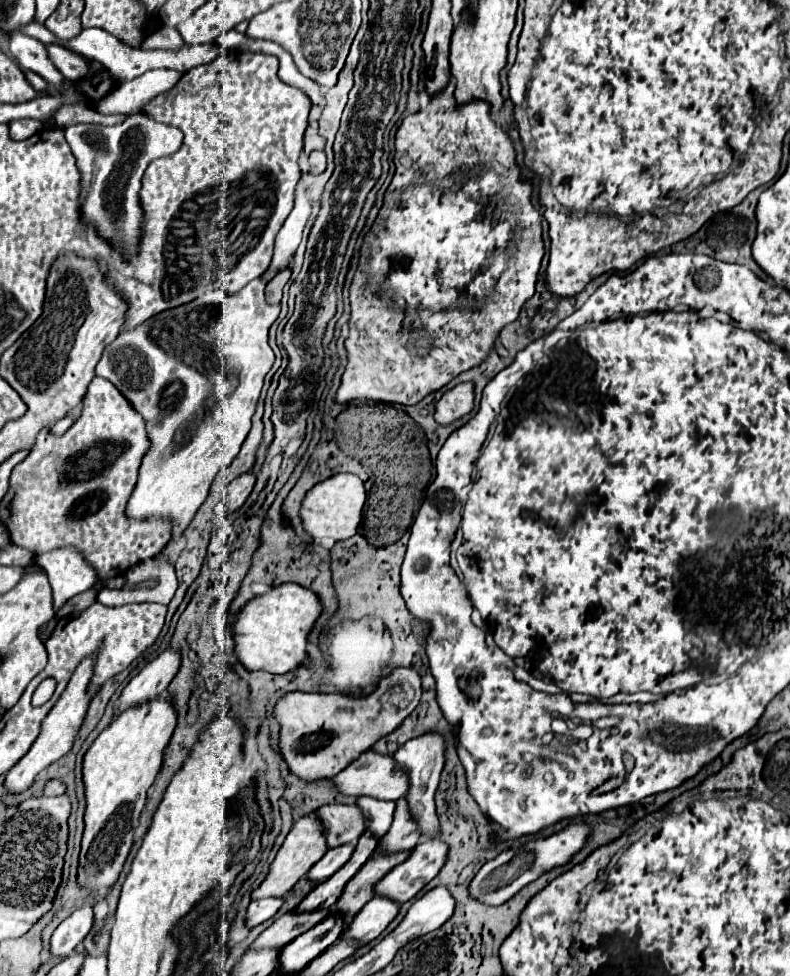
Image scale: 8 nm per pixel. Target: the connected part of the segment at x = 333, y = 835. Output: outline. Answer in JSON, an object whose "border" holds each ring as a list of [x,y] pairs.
{"border":[[[345,804],[321,806],[315,812],[317,812],[317,818],[325,822],[325,840],[329,848],[355,842],[365,830],[361,810],[355,804],[353,806],[345,806]]]}

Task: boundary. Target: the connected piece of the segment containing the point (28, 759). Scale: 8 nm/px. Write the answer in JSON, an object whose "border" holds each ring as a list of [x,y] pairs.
{"border":[[[87,658],[77,666],[77,670],[71,676],[65,692],[61,694],[57,704],[51,708],[51,712],[41,722],[41,734],[35,738],[29,752],[5,774],[7,778],[3,782],[3,788],[7,790],[7,794],[23,794],[23,792],[27,792],[41,770],[45,770],[47,766],[51,766],[55,760],[59,760],[61,756],[65,756],[71,750],[75,734],[79,732],[79,728],[83,724],[83,718],[85,718],[85,712],[87,712],[89,702],[91,702],[91,696],[87,694],[87,684],[89,684],[91,674],[93,674],[93,668],[91,668],[91,662]]]}

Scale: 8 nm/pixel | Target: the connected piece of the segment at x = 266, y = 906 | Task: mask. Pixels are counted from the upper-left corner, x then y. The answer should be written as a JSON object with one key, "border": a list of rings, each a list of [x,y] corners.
{"border":[[[263,898],[263,900],[255,900],[247,906],[245,912],[245,926],[247,928],[255,928],[257,924],[269,920],[283,904],[283,898]]]}

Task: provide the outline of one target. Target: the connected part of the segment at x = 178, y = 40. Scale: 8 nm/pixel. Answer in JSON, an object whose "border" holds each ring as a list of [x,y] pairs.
{"border":[[[163,28],[144,39],[141,49],[178,49],[185,43],[175,28]]]}

